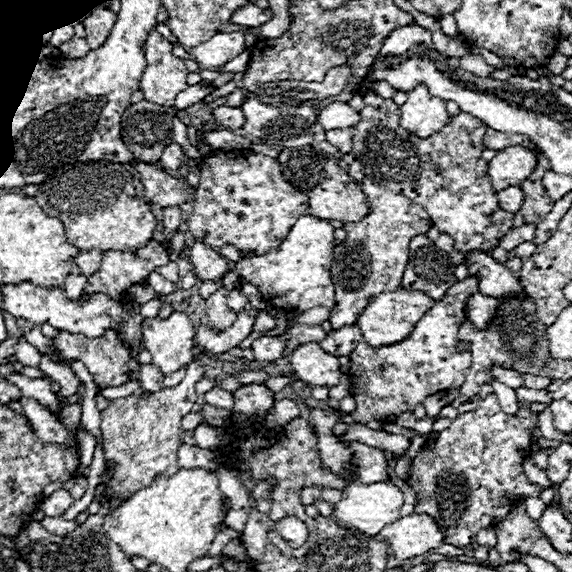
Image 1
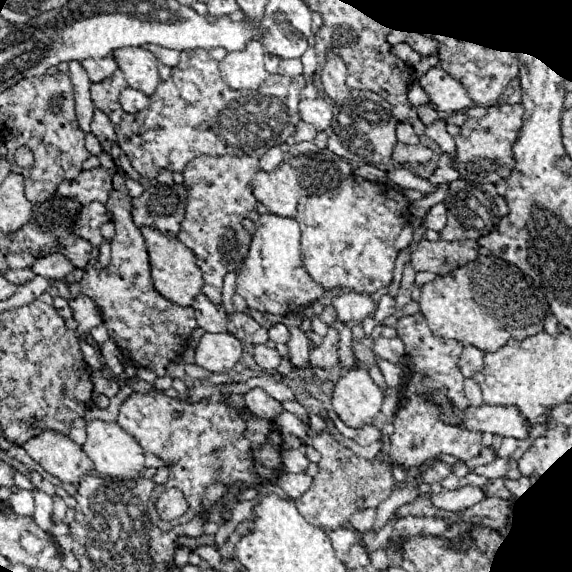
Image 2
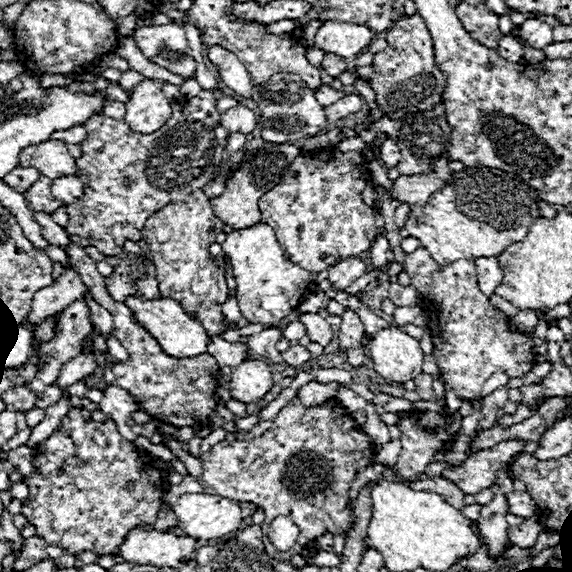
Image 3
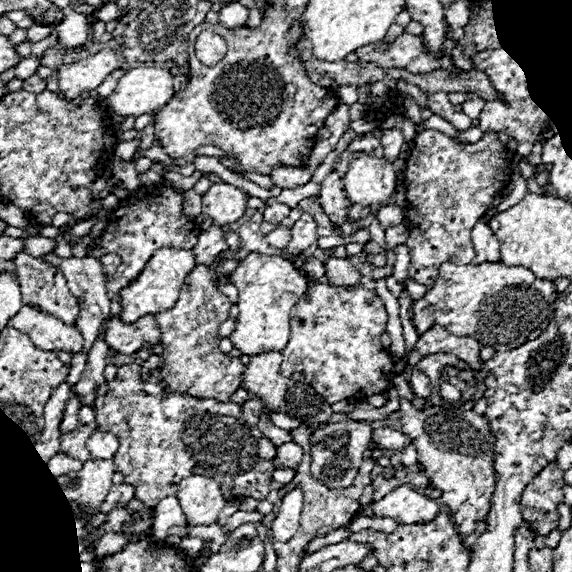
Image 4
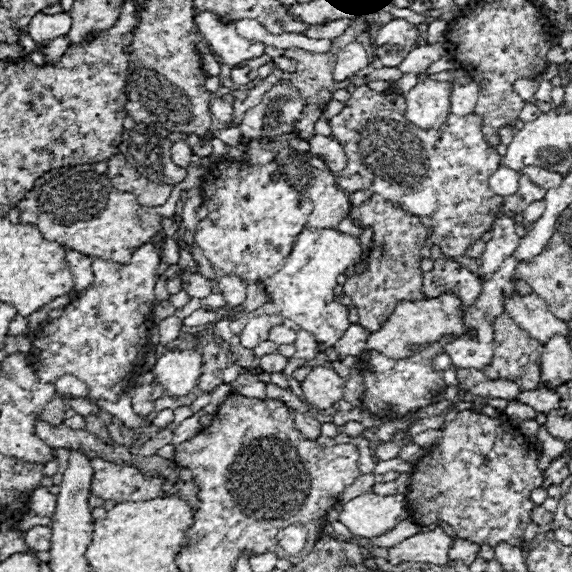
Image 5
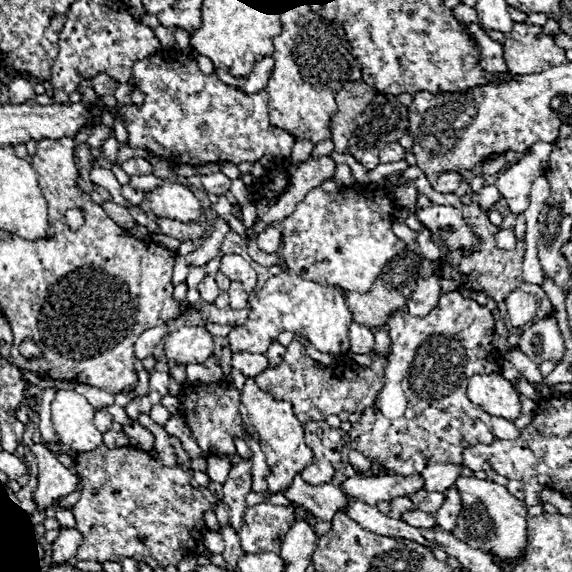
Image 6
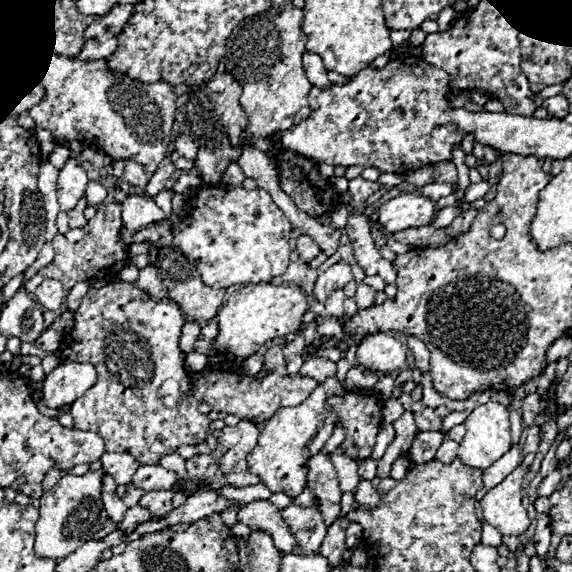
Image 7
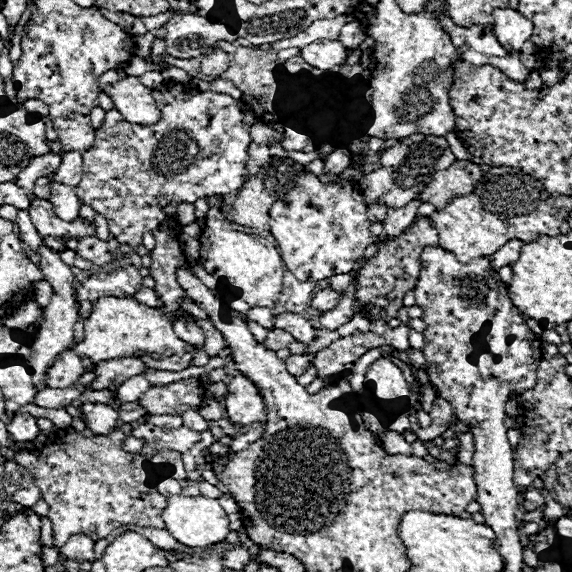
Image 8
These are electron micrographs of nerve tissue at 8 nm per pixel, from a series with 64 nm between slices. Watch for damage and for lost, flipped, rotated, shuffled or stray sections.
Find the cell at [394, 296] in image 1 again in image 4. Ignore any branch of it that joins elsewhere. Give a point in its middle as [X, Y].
[156, 289]

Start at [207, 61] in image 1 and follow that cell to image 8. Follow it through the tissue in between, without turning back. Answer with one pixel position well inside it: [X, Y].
[325, 55]

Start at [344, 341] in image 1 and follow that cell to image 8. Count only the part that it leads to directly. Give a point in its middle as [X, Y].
[215, 342]

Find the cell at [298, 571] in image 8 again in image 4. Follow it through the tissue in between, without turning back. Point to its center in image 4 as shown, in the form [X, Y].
[233, 15]

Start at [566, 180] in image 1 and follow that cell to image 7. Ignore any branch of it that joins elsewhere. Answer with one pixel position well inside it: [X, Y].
[116, 506]

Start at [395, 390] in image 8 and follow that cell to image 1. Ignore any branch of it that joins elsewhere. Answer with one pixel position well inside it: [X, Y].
[171, 343]

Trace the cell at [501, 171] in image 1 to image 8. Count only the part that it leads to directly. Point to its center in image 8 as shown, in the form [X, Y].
[7, 137]

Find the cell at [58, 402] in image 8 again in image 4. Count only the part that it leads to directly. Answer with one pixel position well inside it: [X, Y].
[6, 247]

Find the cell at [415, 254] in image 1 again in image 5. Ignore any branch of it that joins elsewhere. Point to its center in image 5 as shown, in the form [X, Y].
[447, 277]

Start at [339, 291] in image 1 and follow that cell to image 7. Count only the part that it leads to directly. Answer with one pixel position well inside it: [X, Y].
[230, 391]

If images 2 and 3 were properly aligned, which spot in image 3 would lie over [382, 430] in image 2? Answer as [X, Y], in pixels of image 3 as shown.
[434, 371]

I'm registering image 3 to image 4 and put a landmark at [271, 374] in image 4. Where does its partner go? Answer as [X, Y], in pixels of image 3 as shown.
[247, 204]

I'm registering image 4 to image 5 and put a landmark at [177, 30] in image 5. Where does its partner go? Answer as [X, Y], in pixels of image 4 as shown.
[459, 503]

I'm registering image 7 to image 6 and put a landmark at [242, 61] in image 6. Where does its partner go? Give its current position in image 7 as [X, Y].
[336, 61]

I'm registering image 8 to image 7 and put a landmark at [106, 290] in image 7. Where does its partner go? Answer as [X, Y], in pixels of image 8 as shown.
[235, 113]

